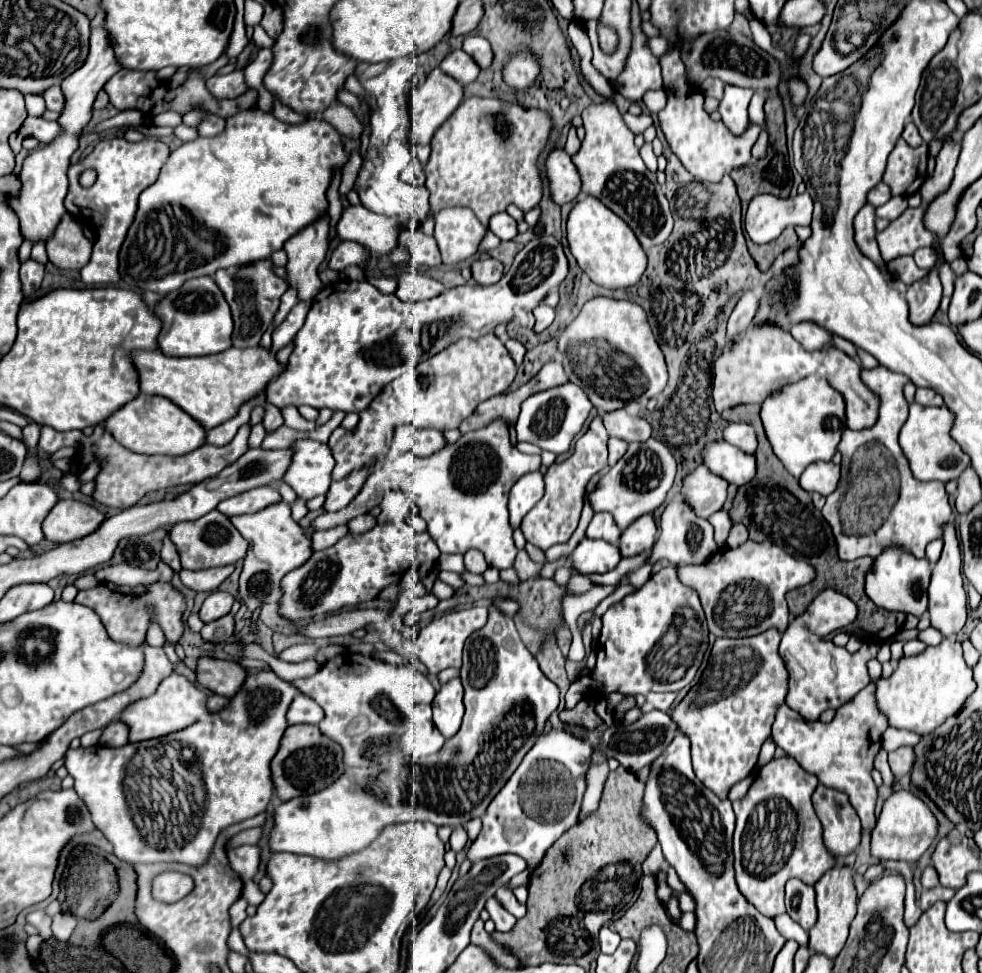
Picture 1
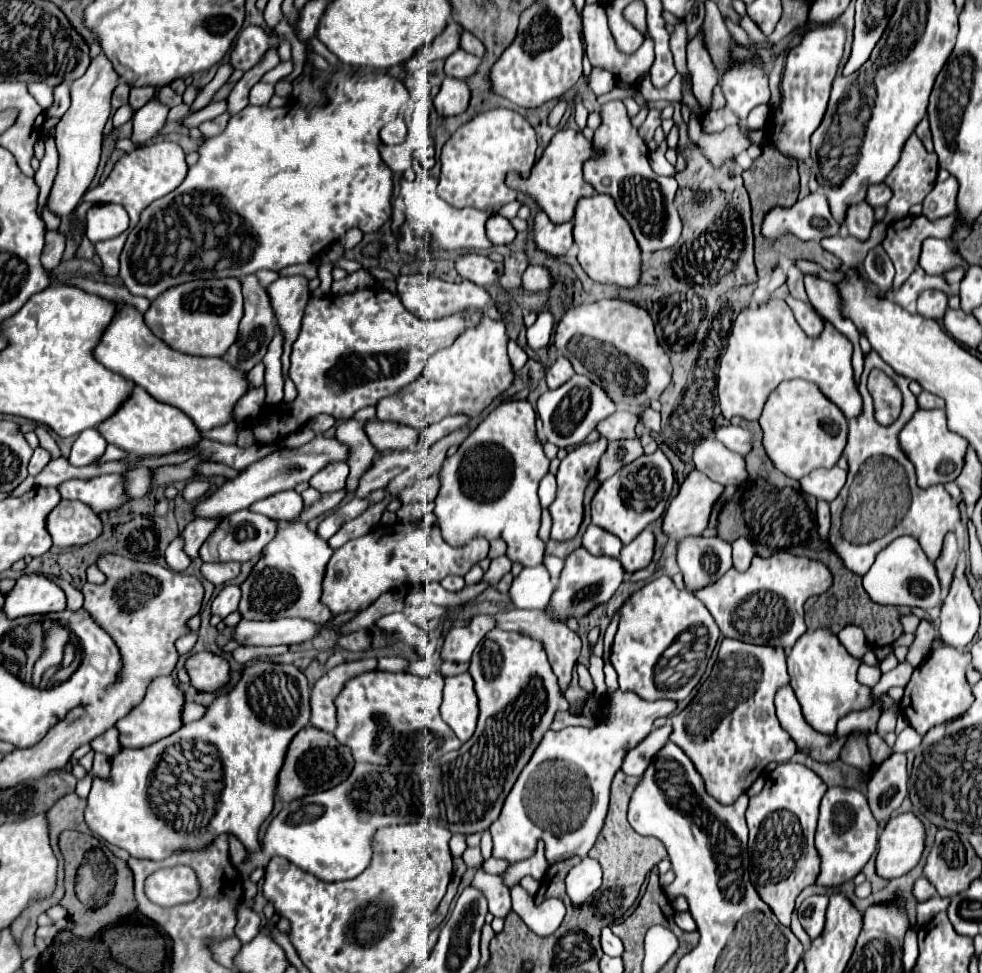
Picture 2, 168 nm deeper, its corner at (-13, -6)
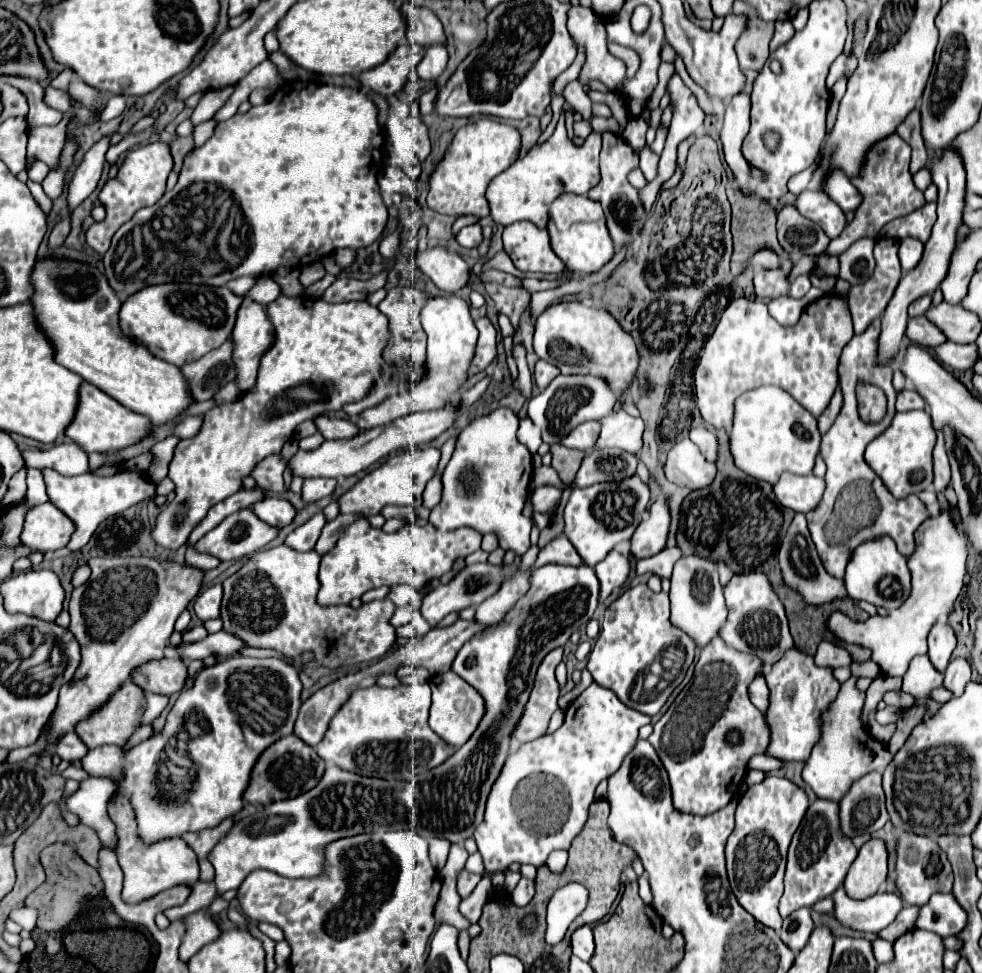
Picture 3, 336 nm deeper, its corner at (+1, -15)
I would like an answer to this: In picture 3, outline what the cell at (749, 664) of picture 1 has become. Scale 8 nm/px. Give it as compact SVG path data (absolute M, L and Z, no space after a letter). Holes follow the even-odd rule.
M722 638L712 640L708 648L700 652L700 658L694 668L694 678L688 686L688 690L666 710L666 714L654 724L654 732L650 734L648 742L658 752L672 788L672 804L678 812L686 814L712 814L720 808L724 808L736 794L738 786L744 782L746 776L746 762L754 754L762 754L768 746L768 726L764 724L762 712L748 700L748 684L752 682L752 676L762 670L760 660L756 656L746 652L736 652L730 646L724 646ZM738 728L742 732L742 744L736 748L728 746L726 732Z

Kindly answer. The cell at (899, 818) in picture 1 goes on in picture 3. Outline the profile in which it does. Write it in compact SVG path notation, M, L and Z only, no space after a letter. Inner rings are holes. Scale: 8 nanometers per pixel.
M868 840L860 852L858 858L852 862L846 880L844 890L854 900L870 898L880 890L880 886L886 880L886 846L882 840Z

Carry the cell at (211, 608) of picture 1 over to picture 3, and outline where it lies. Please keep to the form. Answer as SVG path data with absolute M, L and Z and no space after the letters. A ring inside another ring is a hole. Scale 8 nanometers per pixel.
M214 584L206 588L194 602L194 612L196 616L204 622L210 618L220 616L220 600L222 600L222 584Z

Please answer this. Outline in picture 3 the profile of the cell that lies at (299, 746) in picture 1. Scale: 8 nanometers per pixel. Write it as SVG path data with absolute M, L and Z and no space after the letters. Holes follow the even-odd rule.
M290 734L268 746L256 760L252 772L250 772L250 782L244 790L244 802L250 804L272 804L276 800L286 800L286 798L296 798L308 790L312 790L320 776L324 774L324 760L316 754L316 750L304 742L300 742L298 736Z

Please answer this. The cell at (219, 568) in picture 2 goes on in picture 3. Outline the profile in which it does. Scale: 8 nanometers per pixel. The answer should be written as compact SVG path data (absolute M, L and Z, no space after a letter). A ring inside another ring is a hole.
M188 544L188 550L186 550L186 562L192 564L194 568L200 568L200 570L212 570L220 564L220 560L216 556L210 556L210 554L204 554L204 552L198 552L194 548L194 544Z

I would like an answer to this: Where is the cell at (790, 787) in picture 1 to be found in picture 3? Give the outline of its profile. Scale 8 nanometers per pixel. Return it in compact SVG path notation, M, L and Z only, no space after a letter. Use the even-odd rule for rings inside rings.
M766 776L762 784L750 786L740 798L736 808L736 828L726 844L726 872L738 904L760 924L776 932L780 932L782 924L778 900L784 892L786 850L806 808L808 798L802 788L780 776Z

